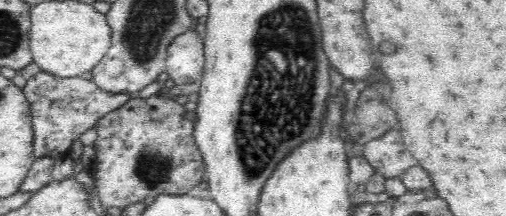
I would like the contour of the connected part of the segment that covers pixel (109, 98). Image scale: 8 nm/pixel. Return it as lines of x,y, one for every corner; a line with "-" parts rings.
45,71
31,77
22,91
28,100
32,120
33,154
37,159
49,157
55,160
68,154
74,140
93,128
100,117
123,104
130,96
101,90
87,76
59,78

